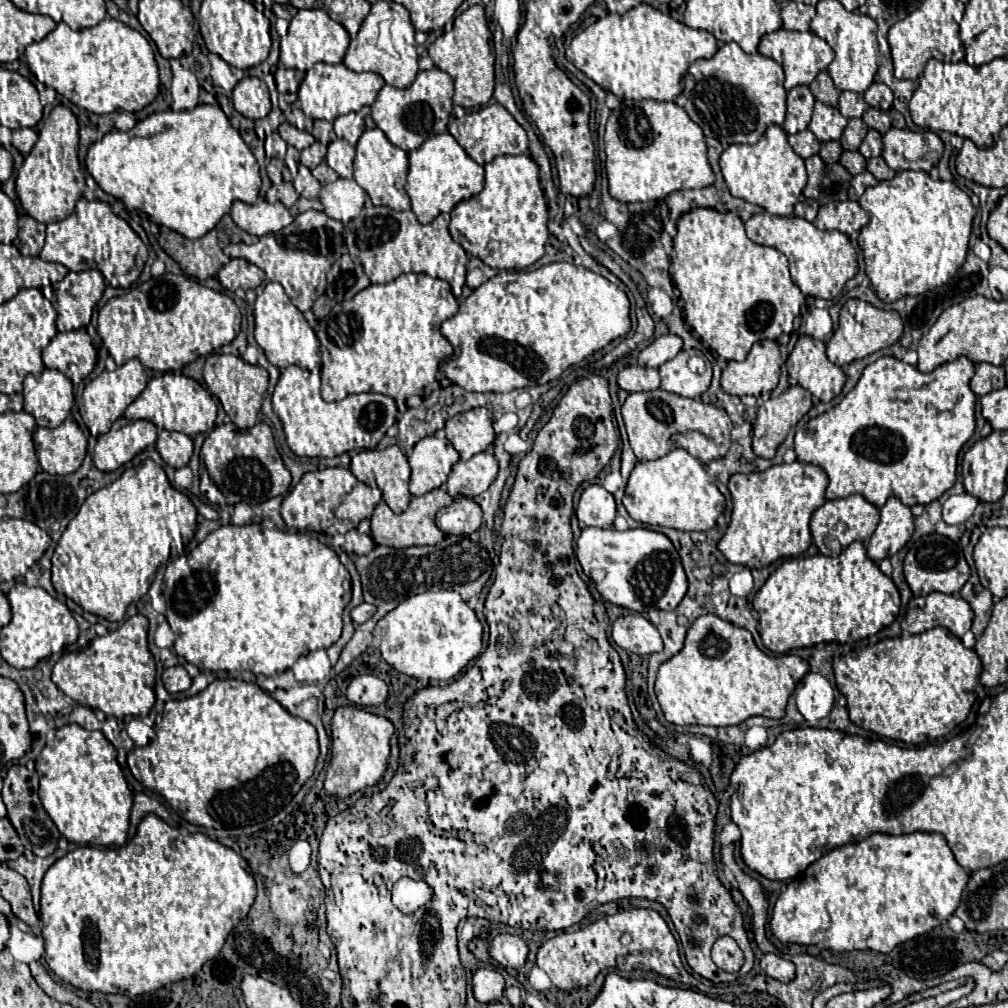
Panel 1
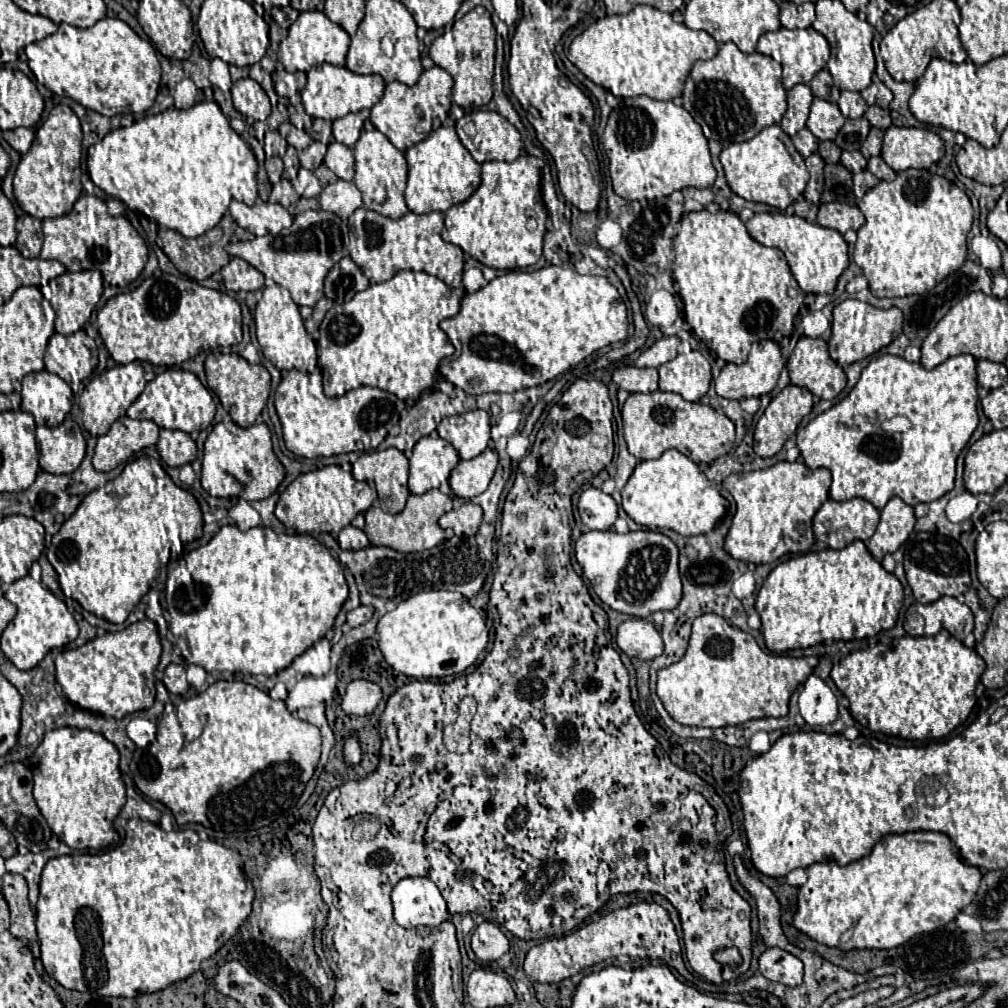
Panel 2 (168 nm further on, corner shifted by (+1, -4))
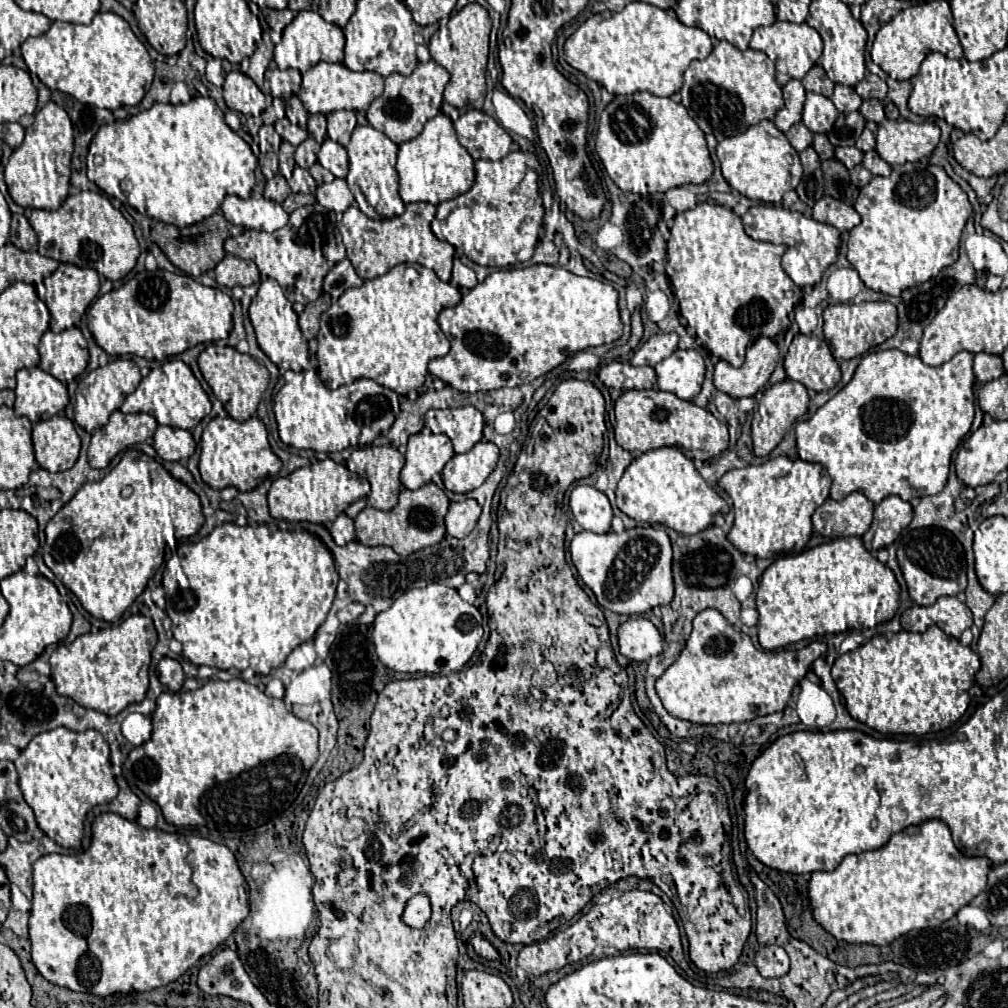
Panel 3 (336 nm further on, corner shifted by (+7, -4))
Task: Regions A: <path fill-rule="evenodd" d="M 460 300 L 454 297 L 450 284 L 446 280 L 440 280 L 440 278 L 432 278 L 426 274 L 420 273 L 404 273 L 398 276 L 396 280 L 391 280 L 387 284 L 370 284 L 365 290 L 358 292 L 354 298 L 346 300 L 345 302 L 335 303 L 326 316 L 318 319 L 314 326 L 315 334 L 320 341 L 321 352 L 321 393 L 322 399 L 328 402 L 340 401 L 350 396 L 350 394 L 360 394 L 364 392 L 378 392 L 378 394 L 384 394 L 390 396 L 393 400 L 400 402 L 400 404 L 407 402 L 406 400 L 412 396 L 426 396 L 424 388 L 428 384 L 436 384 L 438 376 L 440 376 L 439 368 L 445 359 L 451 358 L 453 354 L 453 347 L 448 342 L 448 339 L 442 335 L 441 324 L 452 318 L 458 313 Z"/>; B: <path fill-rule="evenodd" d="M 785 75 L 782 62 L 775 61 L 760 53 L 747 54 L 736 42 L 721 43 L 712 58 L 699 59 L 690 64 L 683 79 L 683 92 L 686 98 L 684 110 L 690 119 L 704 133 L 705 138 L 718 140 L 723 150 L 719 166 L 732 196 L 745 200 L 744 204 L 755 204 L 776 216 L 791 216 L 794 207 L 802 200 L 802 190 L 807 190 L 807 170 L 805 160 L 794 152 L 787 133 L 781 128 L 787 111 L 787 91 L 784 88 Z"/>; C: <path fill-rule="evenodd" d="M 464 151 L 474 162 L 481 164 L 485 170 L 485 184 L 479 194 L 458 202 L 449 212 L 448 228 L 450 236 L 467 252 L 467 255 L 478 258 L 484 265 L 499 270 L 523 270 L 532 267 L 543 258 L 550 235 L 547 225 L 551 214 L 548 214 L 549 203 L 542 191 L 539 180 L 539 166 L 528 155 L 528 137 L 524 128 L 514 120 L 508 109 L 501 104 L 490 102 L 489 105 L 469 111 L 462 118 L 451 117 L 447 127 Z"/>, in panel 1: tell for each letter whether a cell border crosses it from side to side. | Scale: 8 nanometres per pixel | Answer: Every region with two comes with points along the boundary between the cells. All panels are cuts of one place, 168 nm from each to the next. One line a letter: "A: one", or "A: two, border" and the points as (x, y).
A: one
B: two, border (780, 125), (775, 123), (770, 125), (753, 143), (732, 143), (725, 148)
C: two, border (527, 154), (525, 152), (517, 155), (496, 155), (483, 167)

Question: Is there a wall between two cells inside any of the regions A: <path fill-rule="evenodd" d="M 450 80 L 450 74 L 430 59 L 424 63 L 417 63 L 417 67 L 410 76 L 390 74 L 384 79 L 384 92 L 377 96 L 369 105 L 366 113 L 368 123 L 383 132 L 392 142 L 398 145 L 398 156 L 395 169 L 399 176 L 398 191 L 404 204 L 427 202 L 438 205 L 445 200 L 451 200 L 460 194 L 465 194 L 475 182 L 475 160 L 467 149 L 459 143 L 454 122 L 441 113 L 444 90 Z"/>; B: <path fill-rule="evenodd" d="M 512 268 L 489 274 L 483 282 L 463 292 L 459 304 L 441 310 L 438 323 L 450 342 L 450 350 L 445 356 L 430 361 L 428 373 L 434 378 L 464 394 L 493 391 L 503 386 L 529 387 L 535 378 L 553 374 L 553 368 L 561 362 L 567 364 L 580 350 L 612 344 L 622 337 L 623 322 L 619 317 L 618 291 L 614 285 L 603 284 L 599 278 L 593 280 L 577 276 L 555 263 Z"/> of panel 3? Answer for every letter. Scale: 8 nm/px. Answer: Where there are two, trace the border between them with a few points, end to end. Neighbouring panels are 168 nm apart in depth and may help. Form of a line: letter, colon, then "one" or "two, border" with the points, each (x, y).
A: two, border (440, 113), (431, 117), (416, 136), (398, 145)
B: one

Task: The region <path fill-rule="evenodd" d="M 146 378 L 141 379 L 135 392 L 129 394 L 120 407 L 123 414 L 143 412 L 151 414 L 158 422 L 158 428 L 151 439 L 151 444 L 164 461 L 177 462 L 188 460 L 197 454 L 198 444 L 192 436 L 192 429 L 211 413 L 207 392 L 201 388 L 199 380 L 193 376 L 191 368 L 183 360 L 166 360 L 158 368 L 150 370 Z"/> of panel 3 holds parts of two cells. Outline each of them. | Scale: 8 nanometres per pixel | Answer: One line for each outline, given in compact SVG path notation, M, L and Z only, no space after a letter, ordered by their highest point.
M166 360L158 368L150 370L146 378L141 379L135 392L129 394L120 407L123 414L143 412L151 414L158 425L174 426L192 431L203 420L203 417L211 413L211 407L207 392L201 388L199 380L193 376L191 368L183 360Z
M158 425L151 444L164 461L188 460L198 452L198 444L193 439L191 432L174 426Z

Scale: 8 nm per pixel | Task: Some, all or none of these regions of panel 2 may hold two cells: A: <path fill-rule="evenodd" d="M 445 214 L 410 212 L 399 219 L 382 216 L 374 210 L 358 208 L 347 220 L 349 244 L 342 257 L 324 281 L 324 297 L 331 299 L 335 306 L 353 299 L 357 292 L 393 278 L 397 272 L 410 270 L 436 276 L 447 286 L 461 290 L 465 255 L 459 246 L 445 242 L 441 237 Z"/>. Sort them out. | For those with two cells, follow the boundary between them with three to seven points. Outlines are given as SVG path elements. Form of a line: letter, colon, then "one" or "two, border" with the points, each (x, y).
A: two, border (346, 254), (359, 268), (370, 283)

